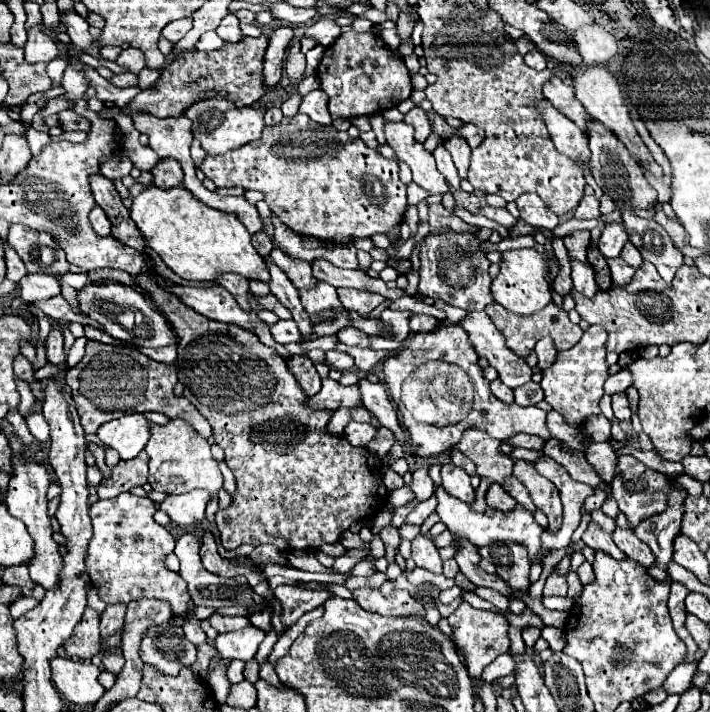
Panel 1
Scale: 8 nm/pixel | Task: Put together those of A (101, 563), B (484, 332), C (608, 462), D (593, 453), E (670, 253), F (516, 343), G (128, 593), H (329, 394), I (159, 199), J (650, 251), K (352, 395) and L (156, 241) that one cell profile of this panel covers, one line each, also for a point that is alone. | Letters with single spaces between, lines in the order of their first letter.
A G
B
C D
E J
F
H K
I L

